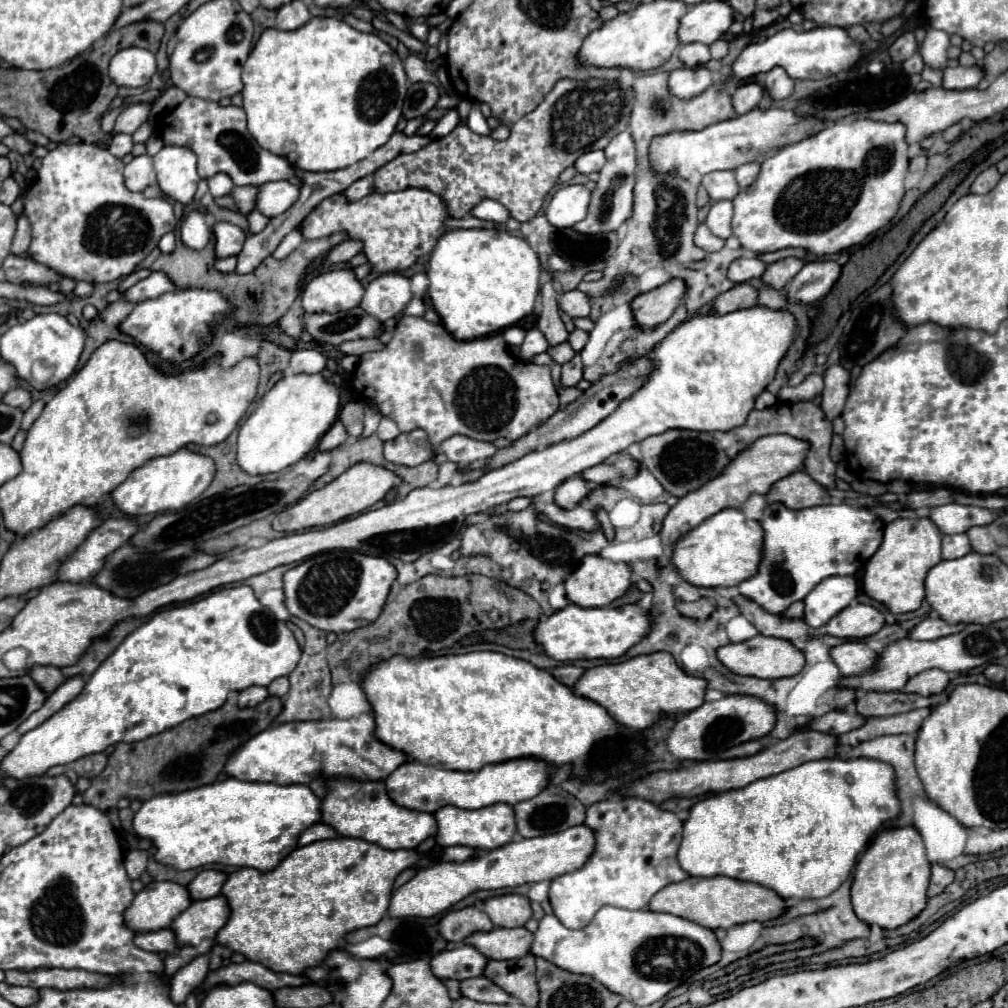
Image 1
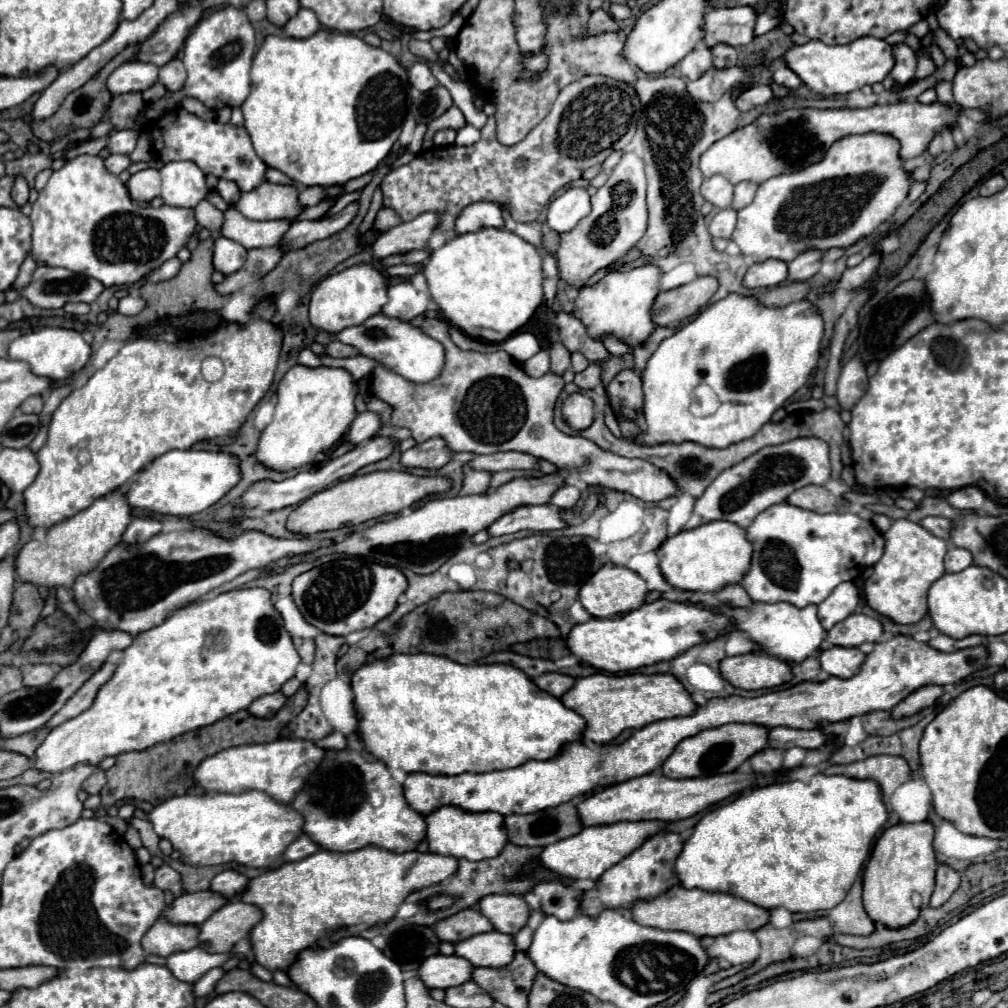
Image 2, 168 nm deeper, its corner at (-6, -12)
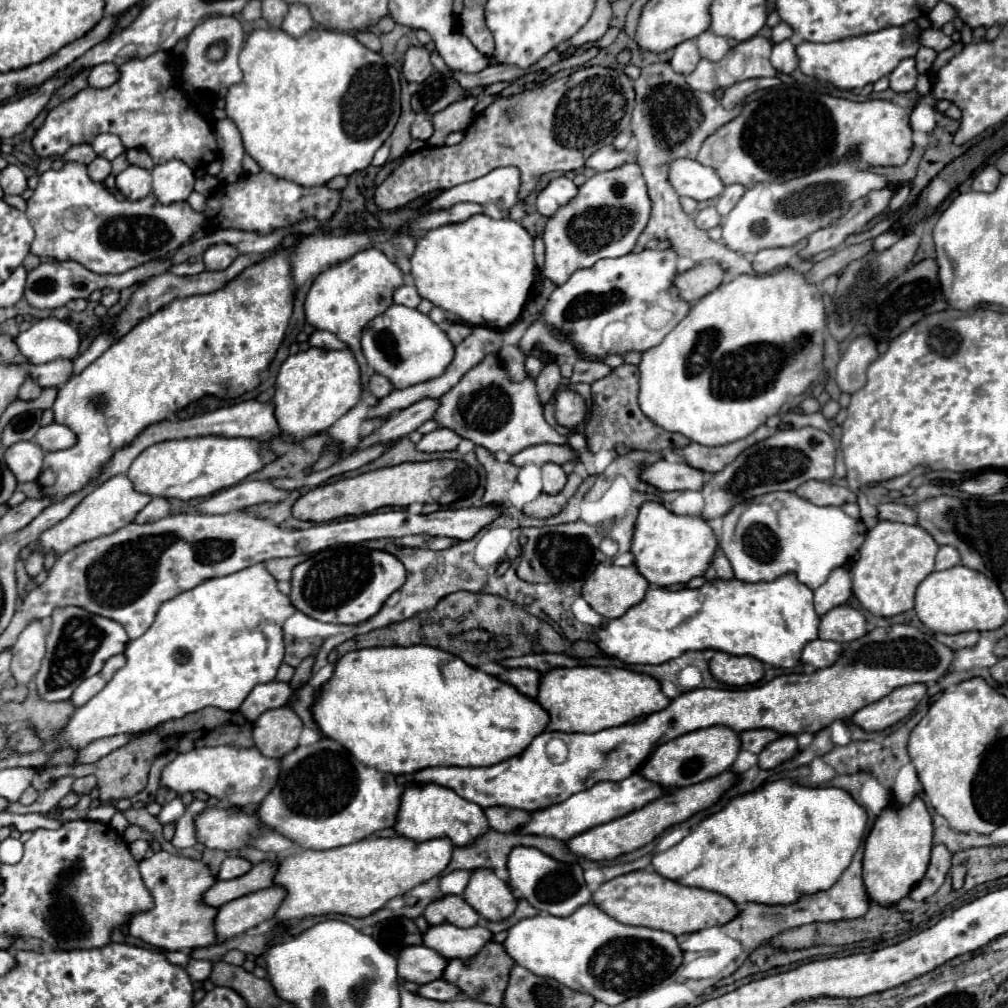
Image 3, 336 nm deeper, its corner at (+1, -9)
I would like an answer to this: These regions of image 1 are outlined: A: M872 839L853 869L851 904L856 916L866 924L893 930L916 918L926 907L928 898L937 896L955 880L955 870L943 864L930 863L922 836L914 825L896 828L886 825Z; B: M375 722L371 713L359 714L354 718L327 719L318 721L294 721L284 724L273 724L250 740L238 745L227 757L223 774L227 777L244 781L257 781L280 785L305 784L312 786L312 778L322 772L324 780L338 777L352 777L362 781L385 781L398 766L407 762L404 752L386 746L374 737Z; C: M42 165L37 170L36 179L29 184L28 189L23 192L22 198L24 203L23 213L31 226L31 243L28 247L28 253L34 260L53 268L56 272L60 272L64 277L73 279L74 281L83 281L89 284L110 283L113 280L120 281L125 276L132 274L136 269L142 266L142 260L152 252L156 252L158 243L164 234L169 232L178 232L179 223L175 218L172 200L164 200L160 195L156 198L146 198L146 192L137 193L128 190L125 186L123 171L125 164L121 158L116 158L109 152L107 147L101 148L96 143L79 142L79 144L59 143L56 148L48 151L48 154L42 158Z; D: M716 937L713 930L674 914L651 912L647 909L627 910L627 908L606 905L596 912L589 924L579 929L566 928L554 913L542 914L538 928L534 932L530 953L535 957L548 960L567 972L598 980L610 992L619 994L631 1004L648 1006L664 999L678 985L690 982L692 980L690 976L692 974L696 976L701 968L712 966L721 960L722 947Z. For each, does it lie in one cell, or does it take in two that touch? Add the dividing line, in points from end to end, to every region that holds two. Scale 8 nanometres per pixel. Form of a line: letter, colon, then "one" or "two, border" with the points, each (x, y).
A: two, border (931, 864), (926, 891), (929, 897)
B: one
C: one
D: one

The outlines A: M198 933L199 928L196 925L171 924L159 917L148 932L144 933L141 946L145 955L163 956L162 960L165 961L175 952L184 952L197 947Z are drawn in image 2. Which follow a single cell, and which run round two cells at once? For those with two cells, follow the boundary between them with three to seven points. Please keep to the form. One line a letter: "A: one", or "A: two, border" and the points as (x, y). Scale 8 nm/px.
A: one

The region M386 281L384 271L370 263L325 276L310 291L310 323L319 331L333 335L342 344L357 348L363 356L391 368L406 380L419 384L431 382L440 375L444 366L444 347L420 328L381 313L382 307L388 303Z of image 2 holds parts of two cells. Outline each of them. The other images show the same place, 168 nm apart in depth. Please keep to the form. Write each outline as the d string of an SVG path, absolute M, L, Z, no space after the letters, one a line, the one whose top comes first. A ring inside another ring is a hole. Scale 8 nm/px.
M370 263L354 265L338 274L325 276L310 291L310 323L319 331L323 330L333 336L349 326L359 326L370 316L381 313L382 307L388 303L386 281L384 271Z
M382 313L370 316L359 326L342 329L341 332L335 334L334 339L357 348L363 356L372 358L379 364L391 368L404 379L419 384L434 380L440 375L445 363L445 351L440 341L427 336L420 328L415 328L408 322L388 318Z

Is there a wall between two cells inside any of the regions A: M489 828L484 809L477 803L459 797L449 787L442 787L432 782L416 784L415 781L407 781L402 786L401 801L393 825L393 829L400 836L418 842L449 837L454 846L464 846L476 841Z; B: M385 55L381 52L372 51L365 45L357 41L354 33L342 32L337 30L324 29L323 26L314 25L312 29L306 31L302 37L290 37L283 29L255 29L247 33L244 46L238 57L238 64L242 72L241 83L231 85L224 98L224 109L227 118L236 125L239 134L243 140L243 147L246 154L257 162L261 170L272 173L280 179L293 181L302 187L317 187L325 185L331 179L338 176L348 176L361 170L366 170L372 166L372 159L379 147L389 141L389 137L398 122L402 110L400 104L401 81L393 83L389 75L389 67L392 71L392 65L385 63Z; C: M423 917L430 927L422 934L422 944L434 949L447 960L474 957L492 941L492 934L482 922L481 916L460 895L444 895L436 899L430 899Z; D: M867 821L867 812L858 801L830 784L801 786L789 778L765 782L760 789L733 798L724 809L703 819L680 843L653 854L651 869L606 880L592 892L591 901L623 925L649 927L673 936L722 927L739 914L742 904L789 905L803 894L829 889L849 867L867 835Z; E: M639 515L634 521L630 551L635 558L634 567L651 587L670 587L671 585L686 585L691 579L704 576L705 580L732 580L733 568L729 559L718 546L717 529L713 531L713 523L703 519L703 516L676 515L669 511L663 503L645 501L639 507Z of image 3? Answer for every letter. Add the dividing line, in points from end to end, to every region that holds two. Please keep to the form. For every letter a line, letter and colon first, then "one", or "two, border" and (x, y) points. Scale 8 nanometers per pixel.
A: one
B: one
C: two, border (482, 922), (467, 927), (457, 926), (448, 922), (430, 925)
D: two, border (651, 869), (681, 884), (698, 886), (724, 894), (738, 907)
E: two, border (718, 546), (708, 567), (704, 571), (704, 576)

